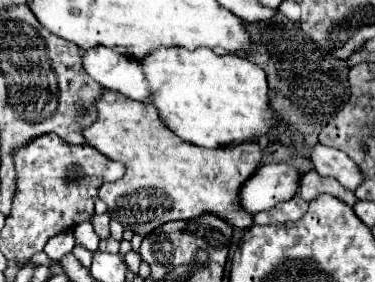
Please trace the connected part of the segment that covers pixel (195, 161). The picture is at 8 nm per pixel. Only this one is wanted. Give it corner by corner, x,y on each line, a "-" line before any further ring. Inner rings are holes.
111,90
101,94
97,110
99,118
85,130
85,138
89,146
111,160
121,160
127,168
123,178
107,182
99,190
99,198
107,204
107,214
119,220
123,228
147,236
165,222
191,220
203,214
213,214
241,230
253,226
253,214
245,212
239,204
239,190
261,164
261,148
257,142
221,150
189,144
161,122
151,102
133,102

